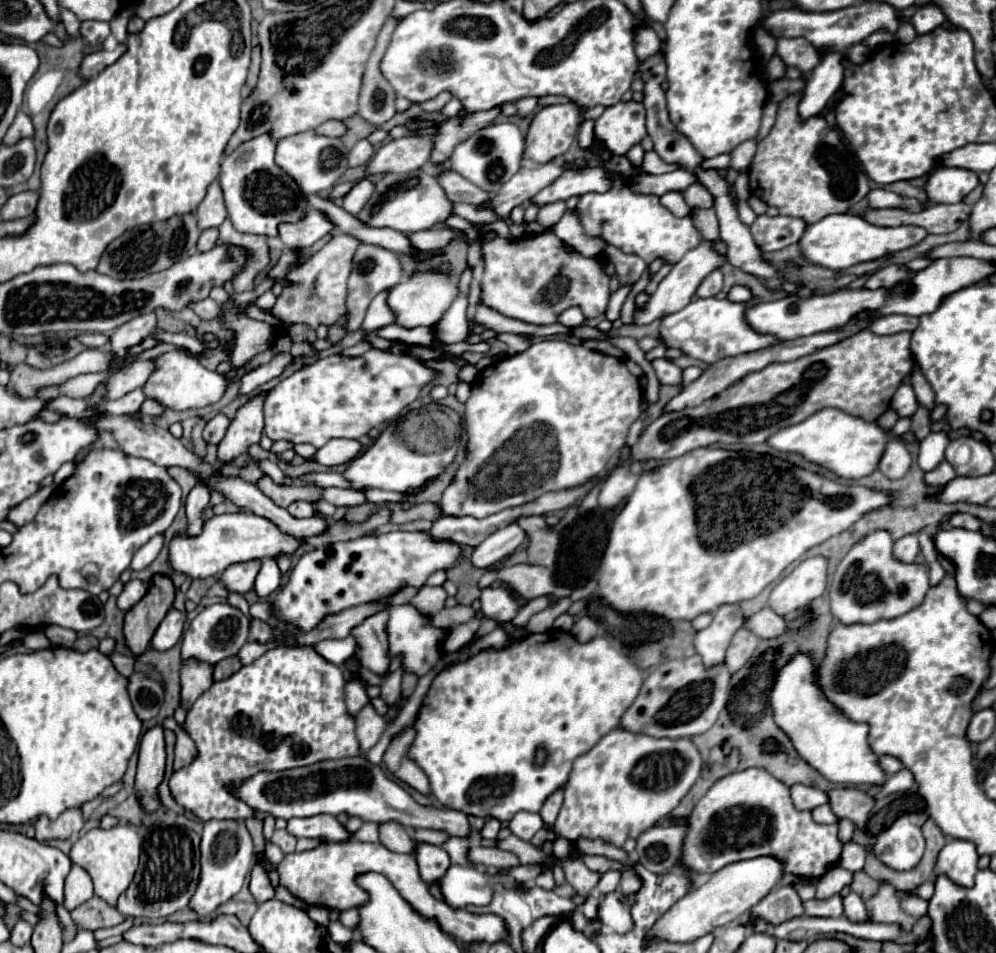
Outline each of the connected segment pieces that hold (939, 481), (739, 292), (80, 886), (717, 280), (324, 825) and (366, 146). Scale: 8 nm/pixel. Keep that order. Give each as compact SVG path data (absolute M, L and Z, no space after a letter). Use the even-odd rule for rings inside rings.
M941 462L937 468L925 472L925 484L933 486L933 488L943 488L953 478L955 478L955 470L953 470L953 466L949 466L949 462Z
M735 284L729 292L727 292L727 300L731 302L739 302L739 304L745 304L749 300L753 300L753 292L749 286L743 286L743 284Z
M71 866L69 876L65 878L65 898L63 898L63 906L71 912L77 906L81 906L83 902L87 902L89 898L93 898L93 882L89 878L89 874L79 868L79 866Z
M713 270L711 274L707 274L703 278L703 282L697 288L697 296L699 298L709 298L709 296L717 296L721 292L723 286L723 274L719 270Z
M319 814L311 818L291 818L287 824L287 832L297 838L317 838L321 842L347 842L351 832L345 830L343 824L331 814Z
M361 140L349 152L349 166L351 168L365 166L371 160L371 156L373 156L373 144L369 140Z

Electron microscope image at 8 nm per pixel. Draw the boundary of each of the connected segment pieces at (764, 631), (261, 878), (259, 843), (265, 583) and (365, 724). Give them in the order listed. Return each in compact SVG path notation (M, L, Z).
M761 608L759 612L755 612L745 620L745 626L747 630L751 630L761 638L775 638L783 634L783 630L787 628L787 622L783 620L783 616L775 614L771 608Z
M261 864L253 866L249 888L251 888L251 894L253 894L257 904L263 904L263 902L267 902L267 900L271 900L275 896L275 890L273 890L273 886L271 886L271 882L267 878L267 872L265 872L265 868Z
M249 818L245 824L247 824L249 834L251 834L251 838L253 838L253 844L255 844L255 854L263 852L263 850L265 850L265 838L263 838L263 820Z
M263 558L263 566L255 578L255 594L259 598L269 598L281 584L281 572L273 558Z
M371 704L361 708L361 714L357 714L355 724L357 724L355 730L357 730L359 746L363 752L373 748L375 742L381 738L383 730L387 728L387 722L383 720L383 716L379 716Z

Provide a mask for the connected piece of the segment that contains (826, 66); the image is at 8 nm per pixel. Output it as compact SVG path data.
M841 52L827 54L821 60L821 64L809 74L809 82L807 88L803 90L805 94L799 104L801 118L811 118L821 114L827 102L833 98L833 94L841 88L843 78L845 78L843 54Z

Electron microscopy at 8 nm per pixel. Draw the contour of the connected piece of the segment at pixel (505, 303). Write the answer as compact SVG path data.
M503 218L485 228L497 228L499 236L481 246L481 304L527 324L553 324L557 322L559 314L571 306L579 306L585 318L597 318L607 310L611 296L609 276L603 274L599 258L569 254L563 248L563 242L551 232L516 239L510 234L509 225Z

